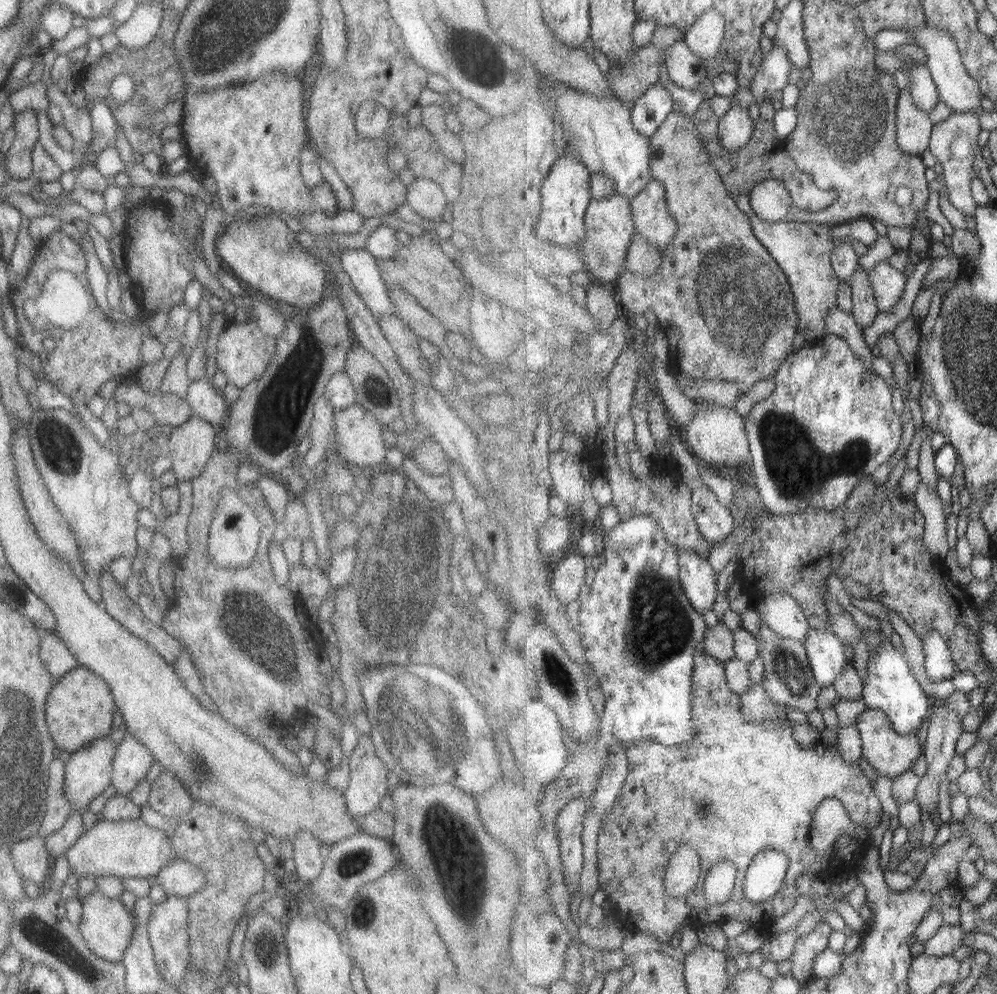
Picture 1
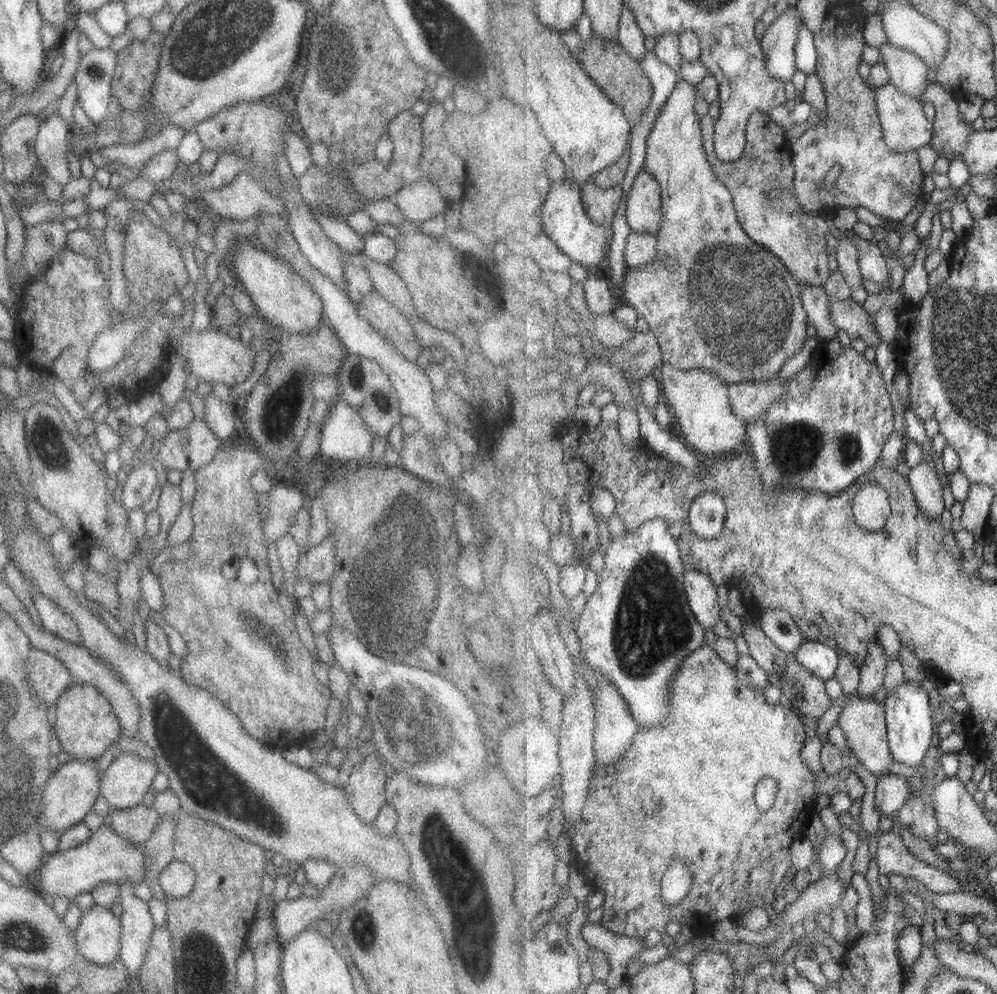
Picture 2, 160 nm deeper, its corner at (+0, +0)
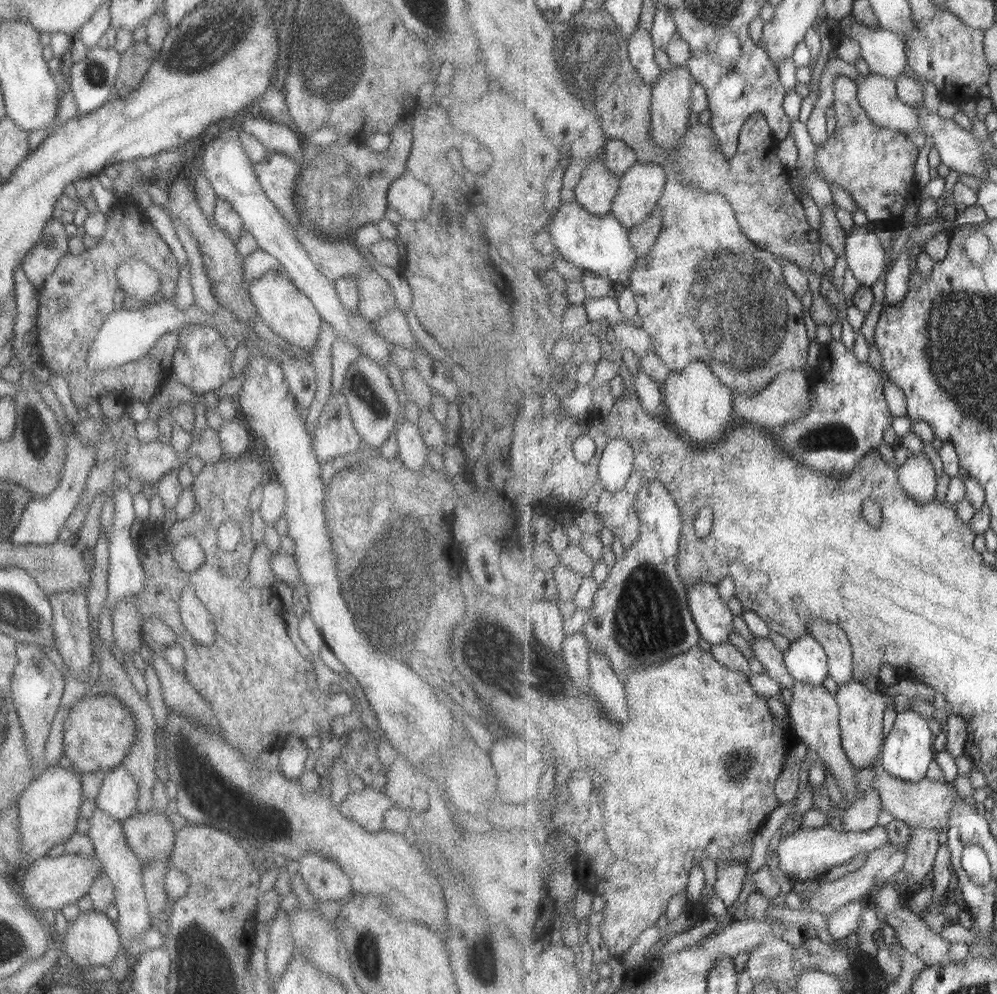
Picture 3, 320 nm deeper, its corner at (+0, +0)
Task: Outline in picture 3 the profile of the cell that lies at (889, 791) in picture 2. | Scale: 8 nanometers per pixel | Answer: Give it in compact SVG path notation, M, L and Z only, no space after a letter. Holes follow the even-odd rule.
M873 788L866 790L864 795L857 798L849 807L843 810L840 822L847 831L866 831L877 826L877 816L882 804L879 793Z

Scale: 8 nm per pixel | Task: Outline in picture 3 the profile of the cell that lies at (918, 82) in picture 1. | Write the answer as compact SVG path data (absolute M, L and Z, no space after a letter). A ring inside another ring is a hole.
M855 16L842 19L840 32L861 45L861 56L875 74L897 82L905 74L908 56L905 37L881 26L873 28L858 21Z

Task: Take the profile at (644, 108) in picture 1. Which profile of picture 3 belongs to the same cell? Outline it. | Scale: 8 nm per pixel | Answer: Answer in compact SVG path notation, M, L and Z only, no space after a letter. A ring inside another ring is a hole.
M643 26L637 27L634 35L628 38L628 46L631 62L643 75L643 80L650 85L659 82L663 70L655 62L656 46L651 31L645 30Z

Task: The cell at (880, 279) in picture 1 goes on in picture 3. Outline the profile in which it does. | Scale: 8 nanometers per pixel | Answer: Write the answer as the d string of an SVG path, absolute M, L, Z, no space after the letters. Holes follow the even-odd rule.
M871 225L854 226L847 233L846 259L856 280L863 285L875 284L885 272L885 248Z

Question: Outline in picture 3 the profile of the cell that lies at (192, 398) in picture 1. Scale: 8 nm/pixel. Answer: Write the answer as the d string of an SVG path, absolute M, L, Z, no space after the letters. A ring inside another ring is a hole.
M240 417L224 420L218 428L217 434L222 450L222 459L238 460L238 458L248 455L247 448L249 448L251 434Z

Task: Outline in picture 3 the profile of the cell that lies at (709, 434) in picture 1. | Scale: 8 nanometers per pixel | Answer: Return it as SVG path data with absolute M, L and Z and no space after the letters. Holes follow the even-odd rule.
M693 362L682 372L673 371L664 384L664 401L673 426L681 428L689 438L697 442L719 441L725 433L729 434L737 420L731 419L735 395L705 362Z

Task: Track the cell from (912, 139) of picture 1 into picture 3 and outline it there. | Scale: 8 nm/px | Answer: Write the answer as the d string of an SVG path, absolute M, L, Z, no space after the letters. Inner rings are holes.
M871 73L856 78L859 84L859 103L877 124L899 133L923 133L917 108L903 103L897 95L897 83L882 74Z

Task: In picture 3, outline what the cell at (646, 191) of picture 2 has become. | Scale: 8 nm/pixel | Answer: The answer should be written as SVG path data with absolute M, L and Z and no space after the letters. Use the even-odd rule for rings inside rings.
M638 162L620 177L620 189L611 213L631 230L651 220L666 189L666 170Z

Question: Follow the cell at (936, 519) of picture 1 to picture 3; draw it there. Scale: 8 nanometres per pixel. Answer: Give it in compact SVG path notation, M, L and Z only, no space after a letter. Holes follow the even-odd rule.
M925 453L911 455L898 467L900 485L920 503L931 502L937 496L937 472Z

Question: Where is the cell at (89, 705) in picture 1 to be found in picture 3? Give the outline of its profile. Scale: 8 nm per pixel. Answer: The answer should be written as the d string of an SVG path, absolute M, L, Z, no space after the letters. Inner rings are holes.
M109 695L85 696L72 708L63 722L62 754L71 762L71 769L77 773L107 771L121 765L136 736L135 723L127 708Z

